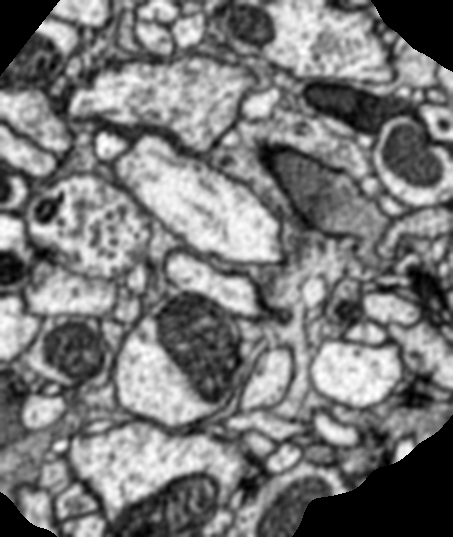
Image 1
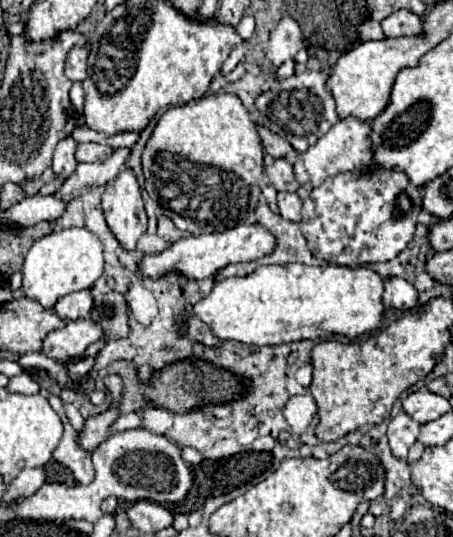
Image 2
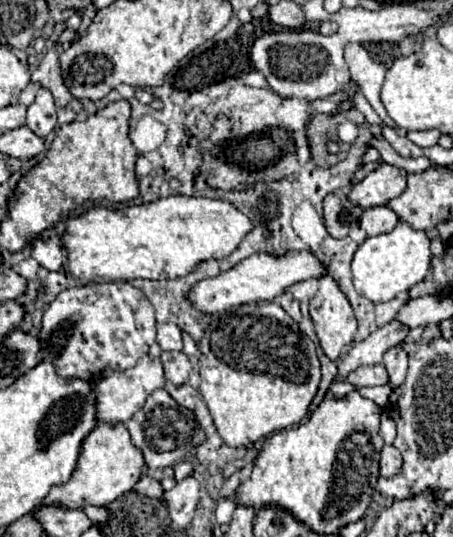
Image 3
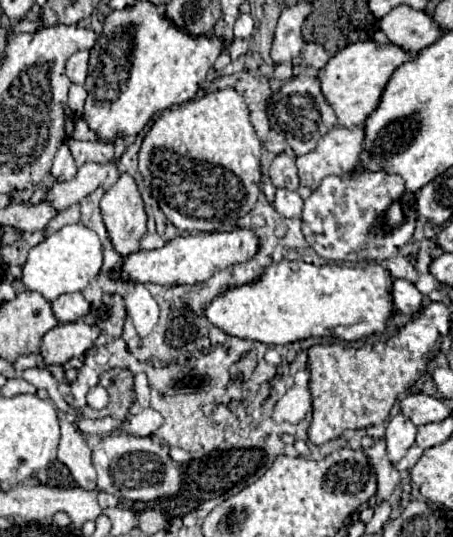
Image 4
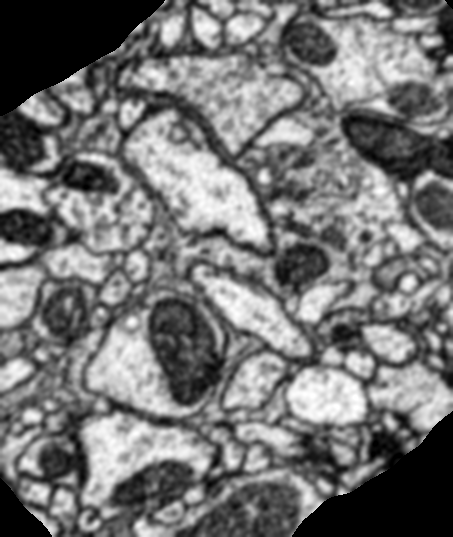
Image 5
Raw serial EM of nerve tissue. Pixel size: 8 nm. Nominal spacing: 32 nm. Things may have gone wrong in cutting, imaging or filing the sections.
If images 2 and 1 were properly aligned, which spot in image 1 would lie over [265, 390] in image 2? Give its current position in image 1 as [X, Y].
[271, 149]

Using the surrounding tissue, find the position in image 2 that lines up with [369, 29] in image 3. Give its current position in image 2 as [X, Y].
[68, 498]

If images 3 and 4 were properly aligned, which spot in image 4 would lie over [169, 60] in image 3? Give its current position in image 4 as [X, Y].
[270, 480]

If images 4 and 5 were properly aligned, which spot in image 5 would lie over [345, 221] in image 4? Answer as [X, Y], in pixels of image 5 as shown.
[113, 210]

